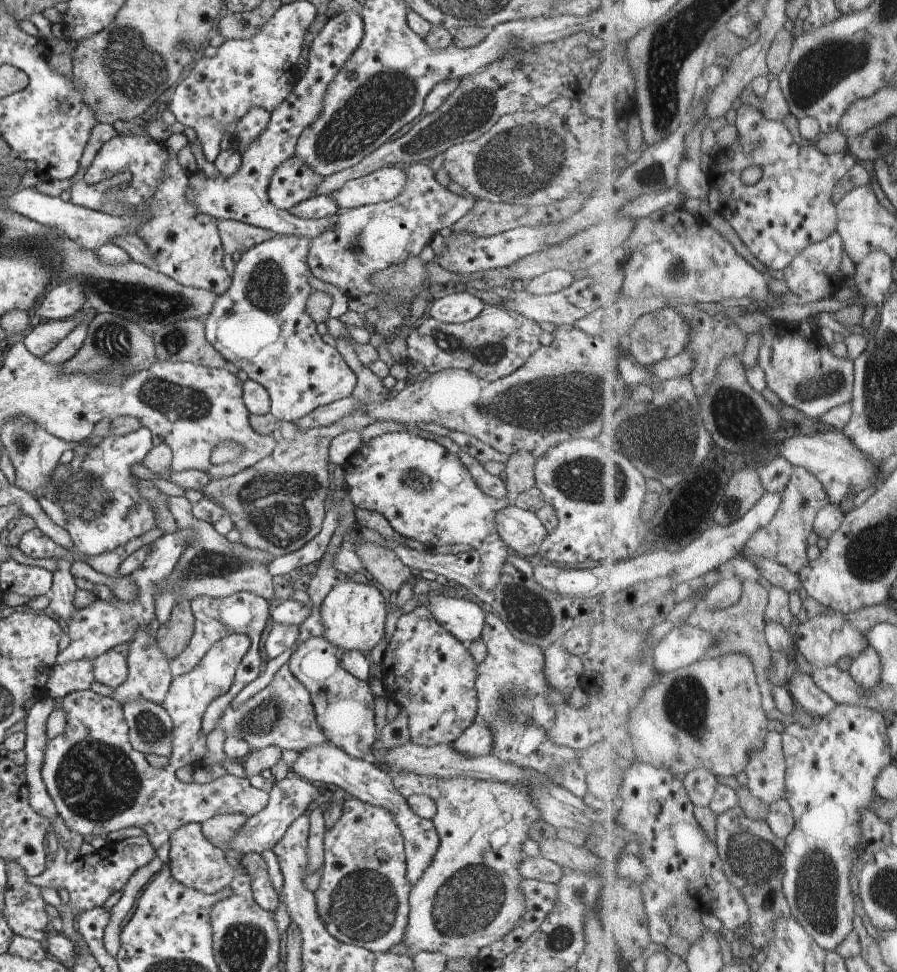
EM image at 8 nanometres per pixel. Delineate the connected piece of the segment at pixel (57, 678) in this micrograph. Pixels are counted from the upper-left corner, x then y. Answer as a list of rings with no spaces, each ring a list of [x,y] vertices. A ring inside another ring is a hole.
[[[78,660],[56,664],[47,681],[47,696],[53,700],[76,691],[90,689],[95,682],[93,660]]]

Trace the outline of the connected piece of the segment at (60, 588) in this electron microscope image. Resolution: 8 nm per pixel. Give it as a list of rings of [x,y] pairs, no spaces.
[[[55,560],[58,568],[51,574],[53,575],[52,598],[49,608],[65,622],[72,620],[72,614],[78,610],[74,606],[74,596],[79,588],[75,578],[70,573],[70,563],[66,560]]]

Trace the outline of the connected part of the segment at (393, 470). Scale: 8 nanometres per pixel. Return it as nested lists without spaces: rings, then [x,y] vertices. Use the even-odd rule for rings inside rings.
[[[388,432],[388,434],[382,434],[382,436],[376,436],[372,438],[368,443],[363,444],[360,450],[354,454],[346,463],[345,466],[345,478],[346,487],[348,490],[349,500],[355,505],[358,509],[366,509],[372,512],[378,512],[383,514],[390,526],[403,536],[405,539],[410,538],[417,540],[420,544],[427,545],[428,549],[432,549],[436,546],[446,546],[453,544],[465,544],[471,546],[472,549],[475,549],[480,555],[481,558],[490,558],[490,562],[494,562],[496,566],[504,566],[506,558],[511,553],[509,547],[502,541],[502,538],[498,535],[498,530],[496,530],[496,514],[505,508],[508,505],[508,498],[502,498],[500,500],[490,498],[486,496],[474,482],[474,478],[470,475],[466,462],[461,460],[461,457],[457,454],[450,454],[444,446],[434,442],[434,440],[426,440],[425,438],[420,438],[415,434],[410,434],[408,432]]]

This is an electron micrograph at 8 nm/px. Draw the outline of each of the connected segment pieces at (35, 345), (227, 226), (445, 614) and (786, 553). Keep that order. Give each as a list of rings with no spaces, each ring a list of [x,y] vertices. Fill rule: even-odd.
[[[87,308],[79,311],[73,318],[54,320],[45,324],[34,323],[20,339],[30,354],[41,358],[68,336],[88,314],[94,318],[98,313],[96,310]]]
[[[218,219],[218,232],[224,253],[230,256],[235,252],[244,254],[254,246],[278,236],[270,230],[231,219]]]
[[[438,593],[429,596],[430,600],[425,605],[432,610],[434,618],[460,643],[469,645],[474,640],[481,639],[486,616],[477,601],[448,598]]]
[[[796,466],[791,484],[784,493],[783,504],[774,521],[766,528],[762,528],[748,542],[744,556],[754,561],[760,558],[776,560],[794,570],[796,574],[801,574],[802,570],[812,562],[808,560],[808,548],[810,548],[808,540],[812,532],[816,532],[816,522],[820,514],[832,504],[832,496],[819,476],[804,467]]]

